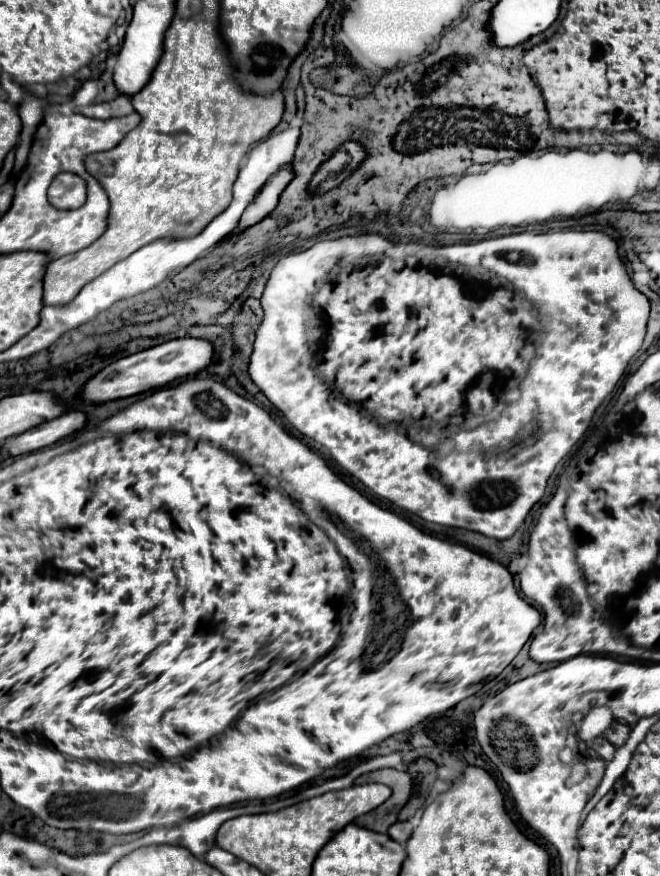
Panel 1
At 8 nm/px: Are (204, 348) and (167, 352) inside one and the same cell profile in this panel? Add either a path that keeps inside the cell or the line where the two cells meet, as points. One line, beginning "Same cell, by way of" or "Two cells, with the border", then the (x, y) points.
Same cell, by way of (184, 343)

